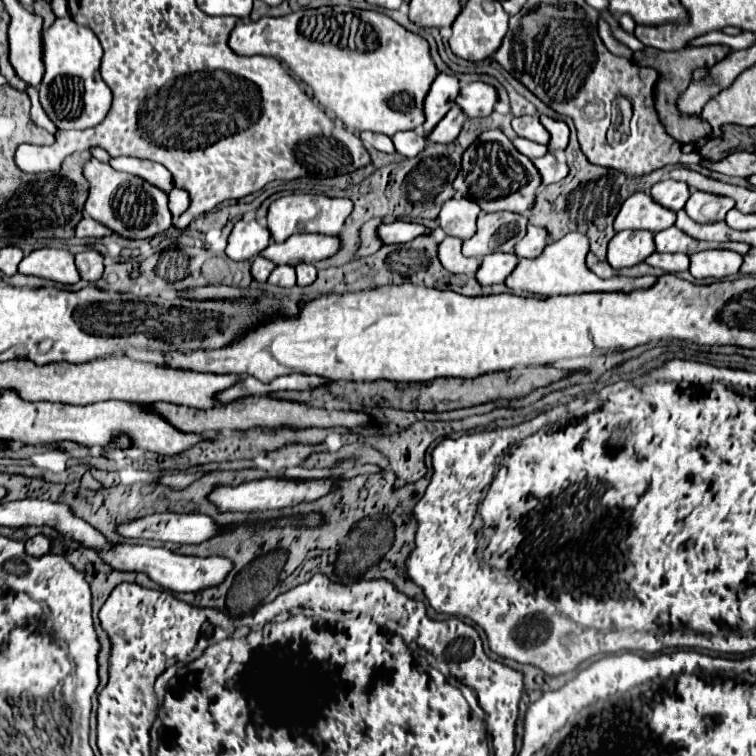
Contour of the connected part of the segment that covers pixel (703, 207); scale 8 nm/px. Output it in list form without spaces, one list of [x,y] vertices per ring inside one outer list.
[[[692,192],[684,206],[686,214],[700,224],[724,220],[726,212],[732,208],[734,208],[732,200],[716,194],[706,194],[706,192]]]

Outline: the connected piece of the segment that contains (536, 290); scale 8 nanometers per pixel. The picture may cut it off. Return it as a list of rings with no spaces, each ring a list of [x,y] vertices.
[[[570,232],[558,242],[548,244],[540,256],[518,260],[516,270],[506,278],[506,286],[516,292],[530,292],[540,296],[554,296],[554,294],[582,294],[582,292],[632,292],[638,288],[649,287],[656,283],[658,277],[643,276],[614,276],[614,278],[598,278],[586,268],[586,254],[588,254],[588,238],[580,232]]]

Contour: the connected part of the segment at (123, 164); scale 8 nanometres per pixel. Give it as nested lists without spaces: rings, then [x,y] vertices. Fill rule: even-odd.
[[[112,158],[110,160],[110,166],[120,170],[120,172],[128,172],[128,174],[134,174],[134,176],[140,176],[144,178],[146,182],[158,186],[162,192],[170,192],[174,188],[174,180],[172,180],[172,174],[166,166],[158,164],[158,162],[152,162],[152,160],[142,160],[142,158]]]

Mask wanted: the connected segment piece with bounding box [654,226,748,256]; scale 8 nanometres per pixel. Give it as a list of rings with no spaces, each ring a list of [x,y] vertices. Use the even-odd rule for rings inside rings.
[[[676,226],[662,230],[660,234],[654,236],[656,242],[656,252],[682,252],[682,254],[694,254],[700,250],[710,250],[710,248],[726,248],[726,250],[736,250],[738,254],[748,252],[748,244],[742,242],[704,242],[704,240],[694,240],[688,234],[680,232]]]

